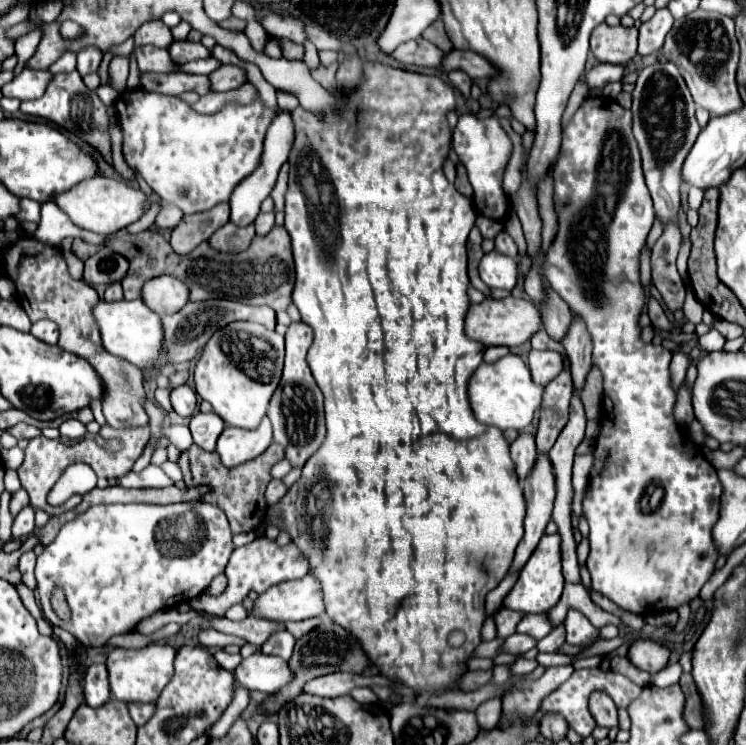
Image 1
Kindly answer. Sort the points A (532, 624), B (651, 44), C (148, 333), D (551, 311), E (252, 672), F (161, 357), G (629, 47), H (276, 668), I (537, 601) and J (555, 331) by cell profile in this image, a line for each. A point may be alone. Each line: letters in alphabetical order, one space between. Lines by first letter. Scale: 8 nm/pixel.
A
B
C F
D J
E H
G
I

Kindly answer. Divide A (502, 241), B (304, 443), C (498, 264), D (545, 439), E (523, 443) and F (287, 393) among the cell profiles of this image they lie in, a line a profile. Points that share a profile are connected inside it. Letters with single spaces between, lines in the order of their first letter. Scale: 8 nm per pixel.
A
B F
C
D
E

